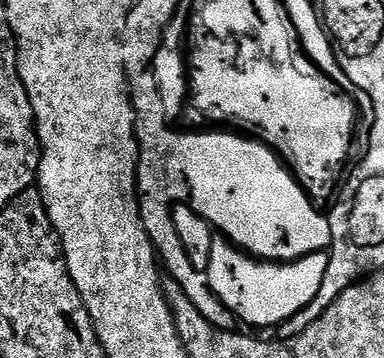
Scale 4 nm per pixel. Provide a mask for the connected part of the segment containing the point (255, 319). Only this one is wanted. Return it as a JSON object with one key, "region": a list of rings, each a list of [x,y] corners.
{"region":[[[222,237],[214,238],[210,263],[205,272],[207,283],[216,300],[222,303],[243,322],[253,327],[282,326],[311,303],[320,292],[330,256],[315,252],[297,260],[285,262],[260,261]]]}

